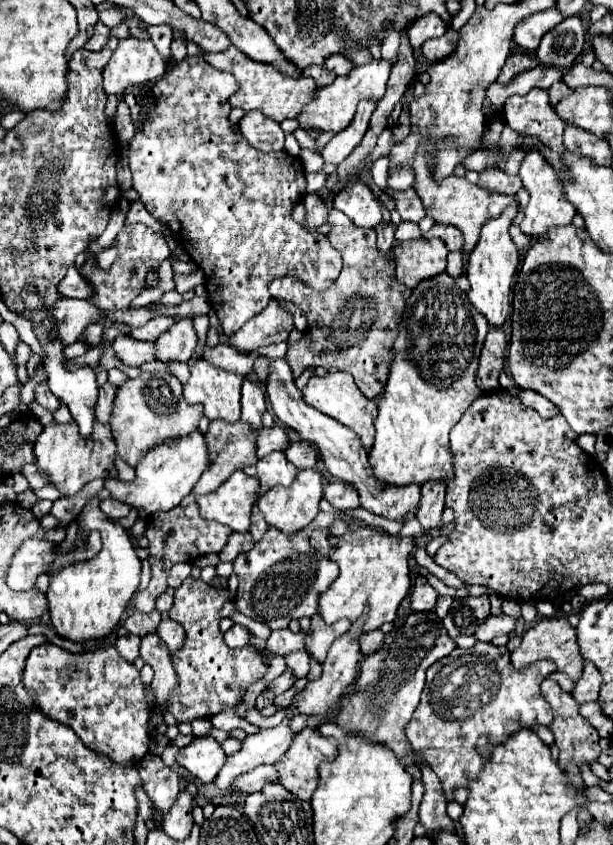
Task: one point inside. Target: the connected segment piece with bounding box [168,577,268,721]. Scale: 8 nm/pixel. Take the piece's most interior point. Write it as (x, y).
(211, 676)

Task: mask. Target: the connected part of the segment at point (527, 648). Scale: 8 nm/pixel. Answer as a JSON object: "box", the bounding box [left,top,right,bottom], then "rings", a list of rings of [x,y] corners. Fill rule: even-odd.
{"box":[510,617,582,681],"rings":[[[550,617],[550,619],[540,619],[540,623],[536,623],[534,627],[530,627],[524,635],[522,635],[522,643],[512,651],[510,661],[512,667],[522,669],[526,665],[530,665],[530,661],[538,661],[538,659],[550,659],[556,665],[556,671],[566,673],[572,681],[580,679],[582,673],[582,657],[576,645],[576,631],[574,627],[568,625],[566,617]]]}

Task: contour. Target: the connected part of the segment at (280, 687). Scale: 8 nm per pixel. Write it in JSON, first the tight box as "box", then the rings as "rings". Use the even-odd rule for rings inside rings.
{"box":[266,669,296,695],"rings":[[[286,669],[280,677],[276,677],[272,683],[268,683],[266,691],[272,691],[274,695],[282,695],[282,693],[286,693],[294,685],[294,681],[296,681],[294,673],[290,669]]]}

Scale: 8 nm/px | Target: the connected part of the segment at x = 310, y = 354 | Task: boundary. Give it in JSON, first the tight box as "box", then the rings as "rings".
{"box":[270,209,410,399],"rings":[[[330,209],[328,223],[332,225],[328,241],[344,259],[340,277],[330,285],[330,289],[316,291],[292,275],[270,283],[272,297],[296,303],[306,315],[314,315],[314,339],[306,331],[298,343],[288,343],[286,361],[290,363],[294,379],[298,379],[306,367],[314,365],[322,365],[328,371],[346,371],[354,377],[358,389],[368,399],[376,399],[386,383],[390,351],[398,335],[396,327],[402,319],[402,303],[410,291],[396,281],[396,275],[388,275],[388,267],[394,267],[394,257],[390,253],[378,253],[374,229],[356,227],[342,211],[336,209]]]}

